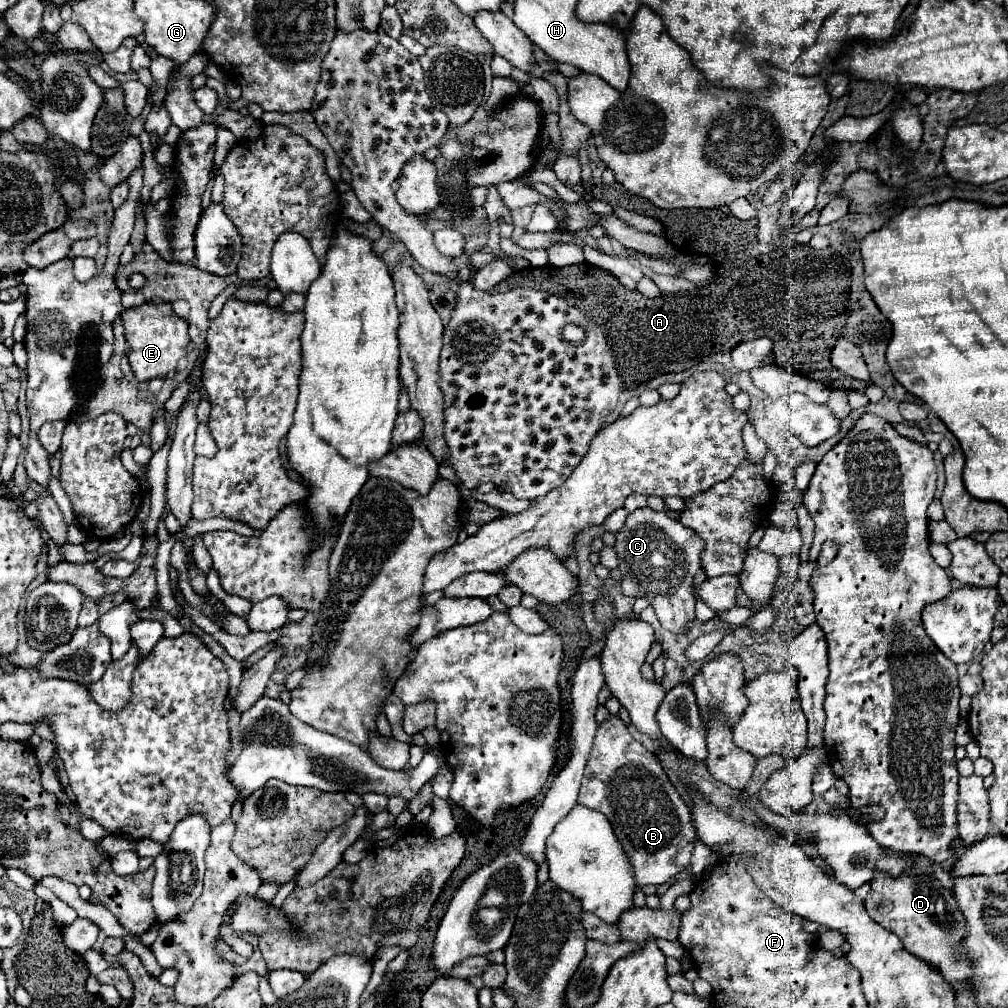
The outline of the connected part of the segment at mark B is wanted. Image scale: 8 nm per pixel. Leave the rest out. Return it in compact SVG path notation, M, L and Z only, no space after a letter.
M621 718L599 724L579 792L579 804L603 812L619 838L637 886L663 884L691 860L695 842L689 806L667 778L657 756L637 742Z

